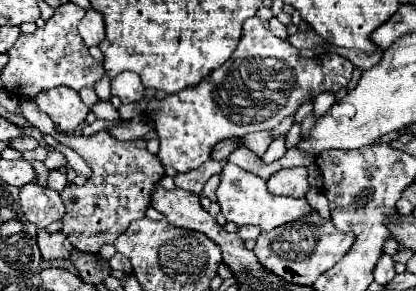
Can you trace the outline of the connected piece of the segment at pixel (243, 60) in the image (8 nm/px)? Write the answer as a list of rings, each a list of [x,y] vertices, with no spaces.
[[[253,16],[243,22],[243,34],[241,40],[231,54],[231,58],[213,70],[205,80],[195,84],[193,88],[185,88],[177,94],[169,94],[161,100],[153,98],[147,104],[147,116],[153,120],[155,130],[159,134],[161,150],[159,158],[163,166],[173,166],[177,172],[189,172],[193,168],[199,168],[209,156],[211,150],[217,142],[231,138],[231,136],[245,136],[249,132],[259,132],[259,130],[271,130],[275,128],[285,116],[291,116],[297,112],[297,108],[305,102],[307,96],[315,98],[321,92],[339,92],[345,88],[351,80],[353,64],[339,56],[339,54],[323,54],[323,62],[317,64],[315,60],[303,58],[297,48],[293,48],[287,40],[281,40],[273,36],[269,30],[269,22]]]

